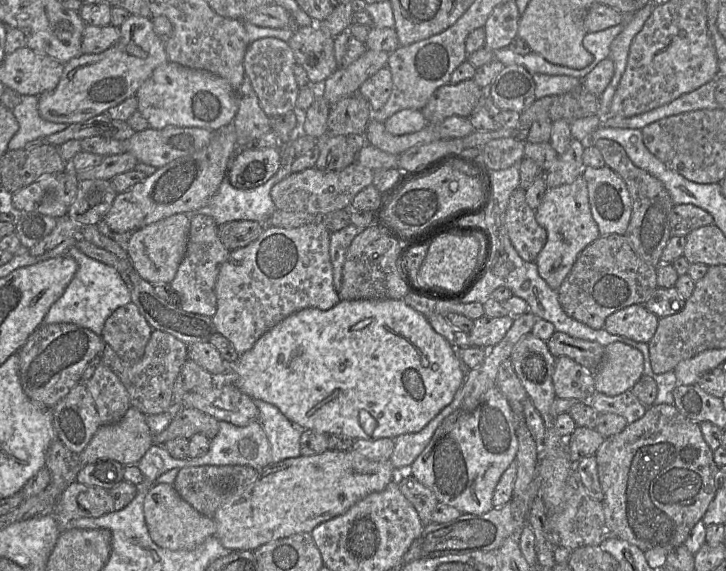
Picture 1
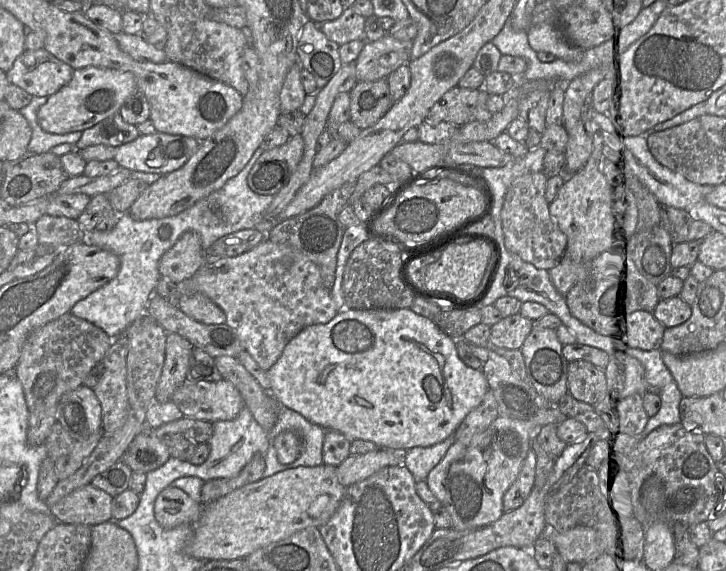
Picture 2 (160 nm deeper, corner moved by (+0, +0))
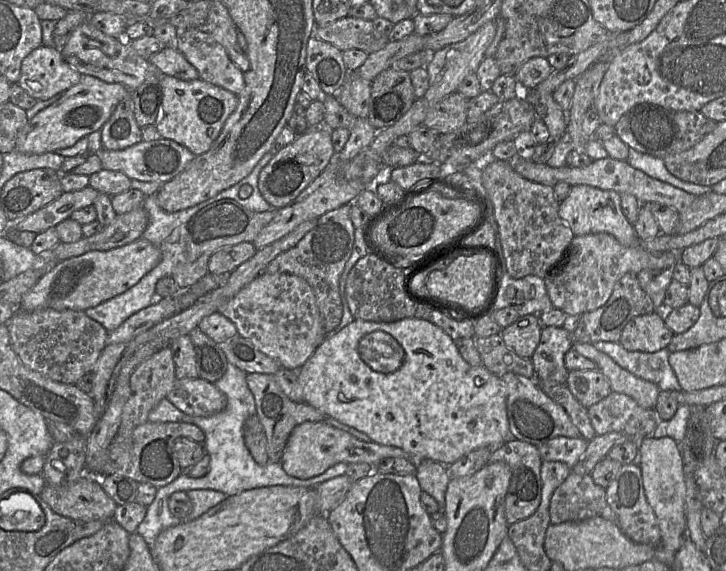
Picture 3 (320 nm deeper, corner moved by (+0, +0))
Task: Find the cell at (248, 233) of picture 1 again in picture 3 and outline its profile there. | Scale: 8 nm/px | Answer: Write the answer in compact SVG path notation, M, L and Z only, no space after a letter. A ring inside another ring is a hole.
M242 242L215 251L208 261L212 274L230 274L239 265L253 257L256 249L252 242Z

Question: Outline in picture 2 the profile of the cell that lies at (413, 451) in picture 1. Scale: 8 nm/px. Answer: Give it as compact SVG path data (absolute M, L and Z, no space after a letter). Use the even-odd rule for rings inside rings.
M453 434L446 440L429 447L415 447L407 450L402 458L416 482L427 478L429 472L442 460L455 441Z

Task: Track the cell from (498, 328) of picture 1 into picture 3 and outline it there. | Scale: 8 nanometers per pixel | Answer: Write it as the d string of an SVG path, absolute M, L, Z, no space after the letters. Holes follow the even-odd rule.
M529 314L502 328L500 335L511 351L522 358L531 359L539 344L542 328L539 317Z

